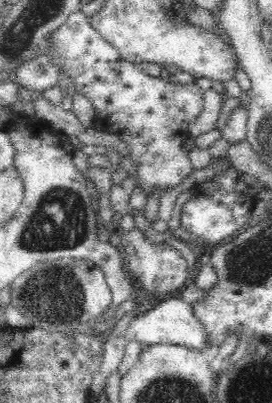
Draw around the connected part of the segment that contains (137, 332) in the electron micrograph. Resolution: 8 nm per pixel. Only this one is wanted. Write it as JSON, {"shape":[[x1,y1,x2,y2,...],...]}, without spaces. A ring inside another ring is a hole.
{"shape":[[178,296,157,302,150,310,138,314,129,321,124,336,127,341,140,342,145,347,164,343,204,349,208,345,208,334,204,334,204,326,200,320,194,318,190,305,191,303]]}

